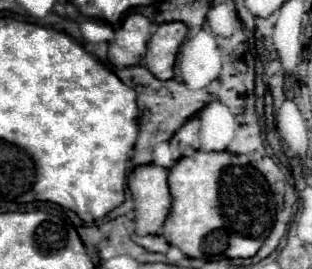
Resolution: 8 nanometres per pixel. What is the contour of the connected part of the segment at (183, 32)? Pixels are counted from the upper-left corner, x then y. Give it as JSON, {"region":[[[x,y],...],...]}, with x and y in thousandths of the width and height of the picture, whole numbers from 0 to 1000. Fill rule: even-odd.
{"region":[[[587,82],[510,89],[503,119],[484,134],[465,208],[465,245],[510,297],[554,290],[554,238],[567,216],[574,164],[599,134],[599,97]]]}

